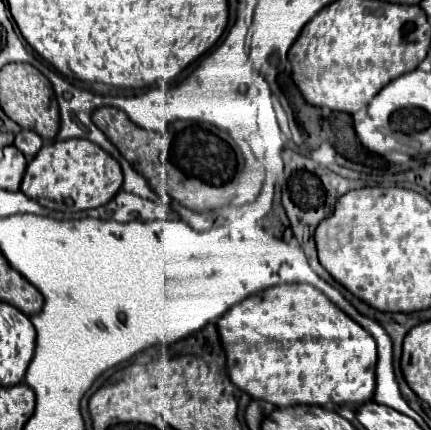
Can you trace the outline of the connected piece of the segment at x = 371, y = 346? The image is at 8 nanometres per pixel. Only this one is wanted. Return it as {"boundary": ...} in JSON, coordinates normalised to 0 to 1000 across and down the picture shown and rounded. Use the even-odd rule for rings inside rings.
{"boundary":[[[650,660],[571,693],[506,744],[506,772],[524,814],[534,884],[585,926],[617,930],[636,944],[747,944],[761,935],[858,935],[872,912],[877,814],[863,777],[854,777],[831,749],[817,749],[817,740],[780,716],[775,702],[761,702],[761,693],[719,660]]]}

